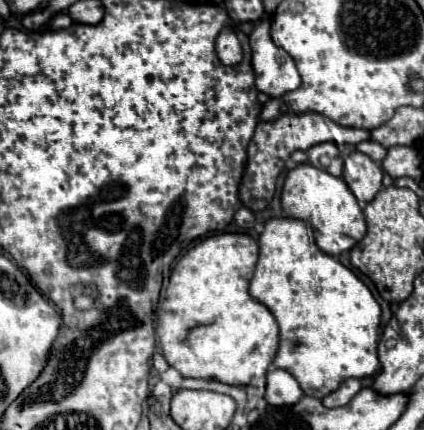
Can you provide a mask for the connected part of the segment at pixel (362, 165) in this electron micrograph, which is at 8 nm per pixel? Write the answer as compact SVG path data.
M353 151L345 159L343 179L345 179L347 187L351 189L351 193L361 203L369 203L383 187L383 183L381 183L383 181L383 169L371 157L367 157L359 151Z

